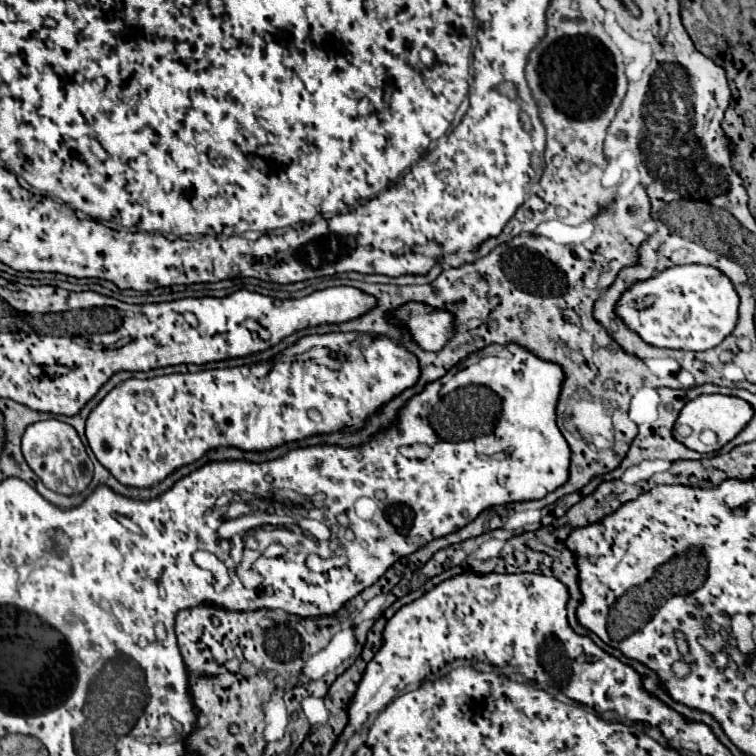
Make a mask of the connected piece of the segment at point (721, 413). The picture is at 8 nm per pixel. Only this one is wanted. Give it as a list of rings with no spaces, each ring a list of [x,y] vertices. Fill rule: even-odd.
[[[700,395],[692,401],[688,401],[684,405],[684,409],[680,411],[676,425],[674,425],[674,437],[684,443],[688,449],[700,451],[700,453],[708,453],[708,451],[718,451],[720,447],[724,447],[728,441],[732,441],[754,417],[754,407],[740,399],[740,397],[732,397],[732,395]],[[702,431],[714,431],[718,437],[716,445],[702,445],[700,441],[700,433]]]

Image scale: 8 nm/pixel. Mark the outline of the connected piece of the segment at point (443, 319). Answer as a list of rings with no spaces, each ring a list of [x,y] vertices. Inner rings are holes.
[[[422,303],[400,307],[392,323],[406,325],[418,345],[426,351],[440,351],[452,335],[452,315]]]

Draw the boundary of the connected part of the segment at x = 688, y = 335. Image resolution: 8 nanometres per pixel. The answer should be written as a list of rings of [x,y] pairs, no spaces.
[[[680,265],[658,273],[648,281],[638,281],[628,289],[616,305],[616,313],[624,319],[624,323],[636,331],[646,343],[654,347],[668,349],[690,349],[690,351],[706,351],[720,345],[736,327],[740,309],[740,295],[732,287],[732,281],[716,267],[708,265]]]

